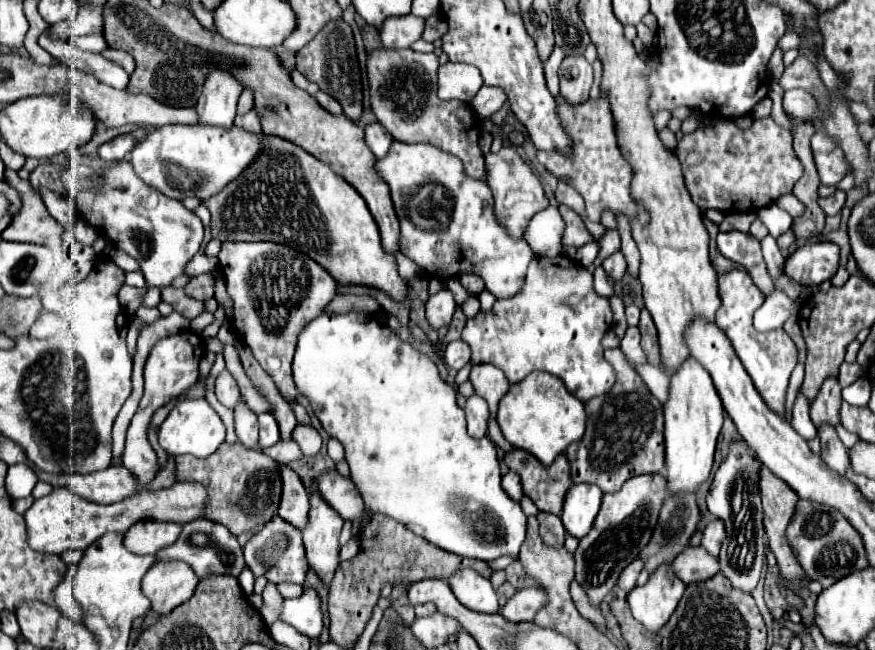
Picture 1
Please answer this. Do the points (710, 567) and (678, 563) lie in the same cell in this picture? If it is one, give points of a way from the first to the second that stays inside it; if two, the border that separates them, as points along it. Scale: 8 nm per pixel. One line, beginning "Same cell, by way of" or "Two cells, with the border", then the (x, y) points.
Same cell, by way of (694, 564)

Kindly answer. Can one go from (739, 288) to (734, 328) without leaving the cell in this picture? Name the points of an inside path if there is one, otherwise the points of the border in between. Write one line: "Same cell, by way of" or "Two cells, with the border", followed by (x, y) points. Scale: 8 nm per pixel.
Same cell, by way of (744, 323)

